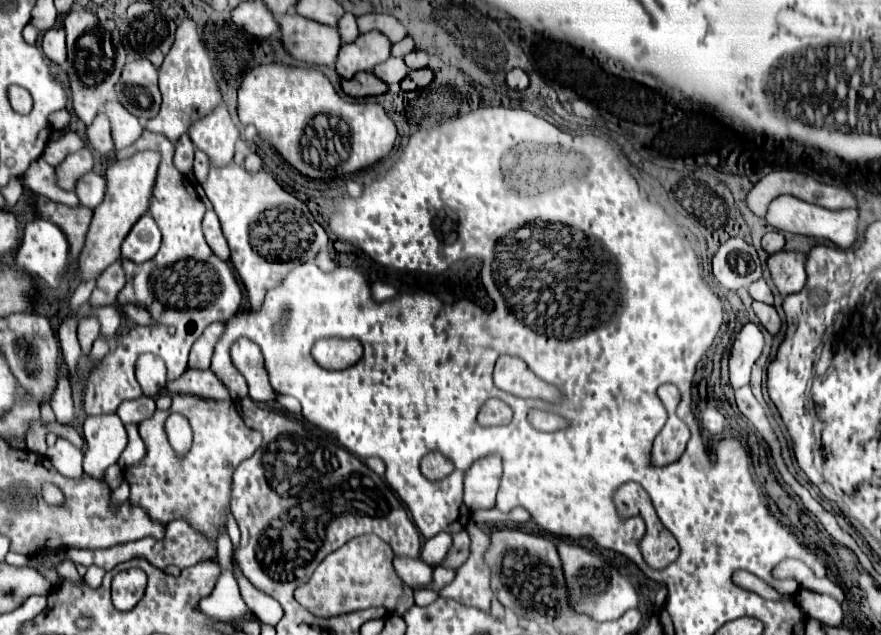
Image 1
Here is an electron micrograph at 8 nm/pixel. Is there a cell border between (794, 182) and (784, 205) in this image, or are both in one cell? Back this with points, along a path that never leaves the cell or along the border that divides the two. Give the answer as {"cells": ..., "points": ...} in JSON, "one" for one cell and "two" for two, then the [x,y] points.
{"cells":"two","points":[[765,218],[770,203],[776,197],[780,197],[780,195],[793,195],[798,199],[802,199],[802,201],[827,208]]}

